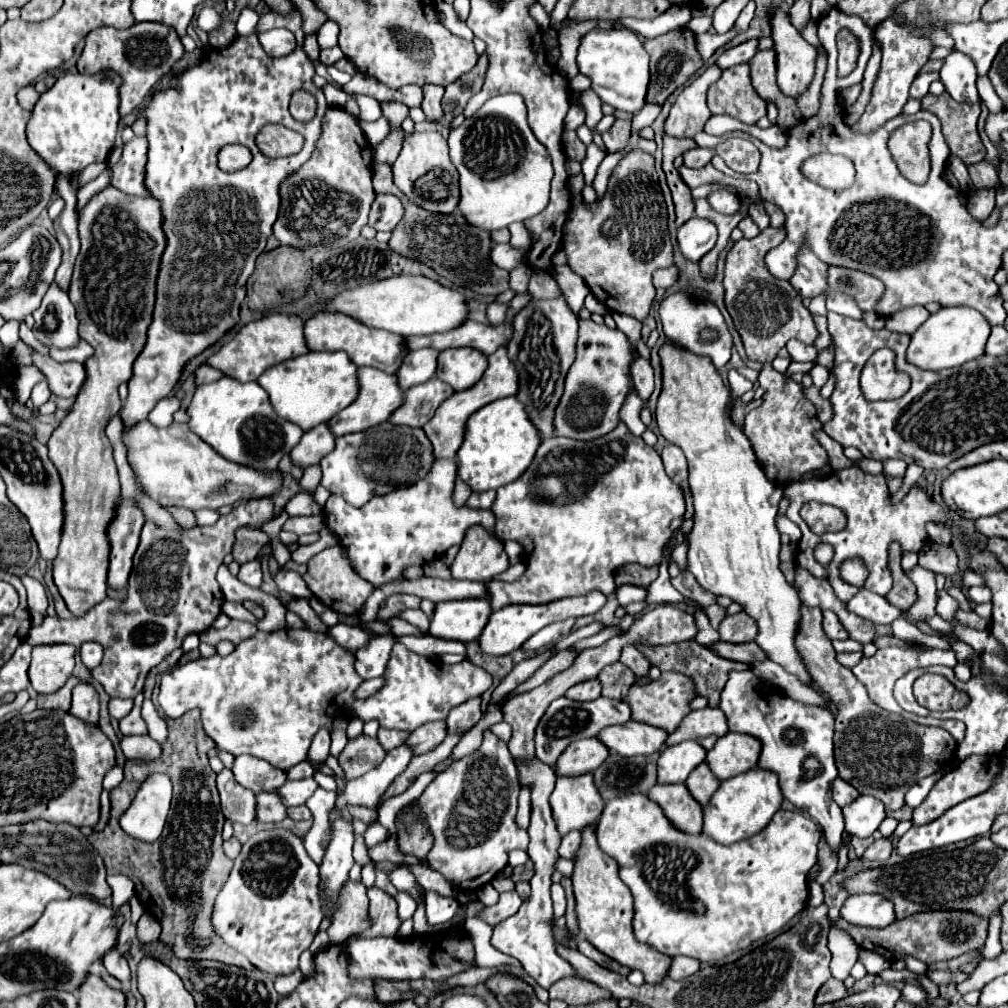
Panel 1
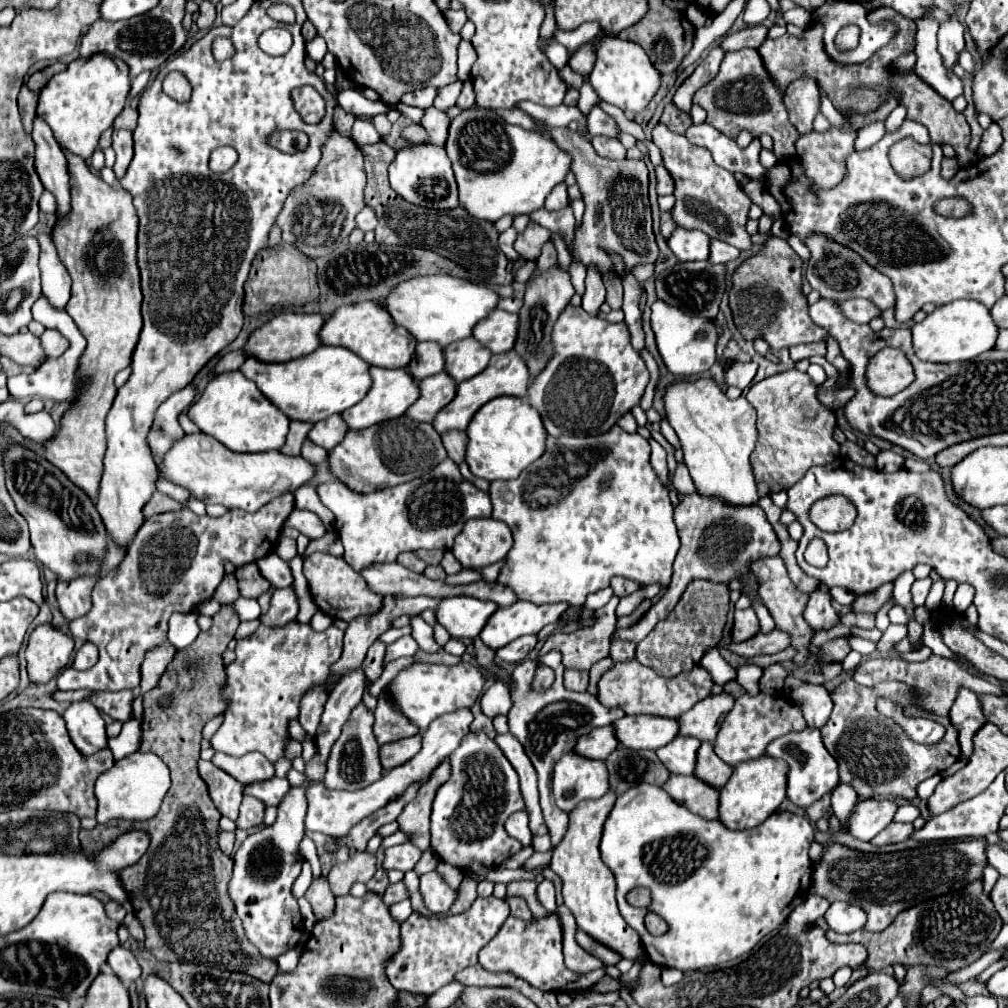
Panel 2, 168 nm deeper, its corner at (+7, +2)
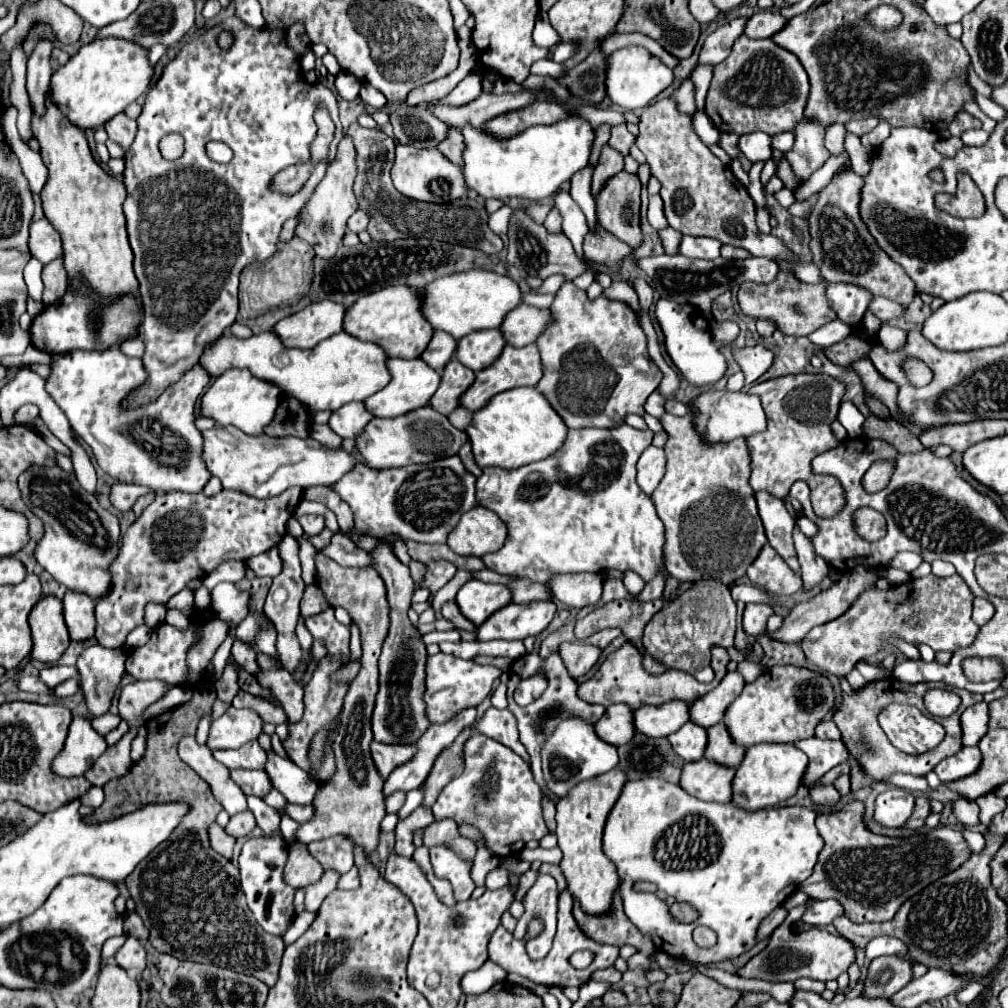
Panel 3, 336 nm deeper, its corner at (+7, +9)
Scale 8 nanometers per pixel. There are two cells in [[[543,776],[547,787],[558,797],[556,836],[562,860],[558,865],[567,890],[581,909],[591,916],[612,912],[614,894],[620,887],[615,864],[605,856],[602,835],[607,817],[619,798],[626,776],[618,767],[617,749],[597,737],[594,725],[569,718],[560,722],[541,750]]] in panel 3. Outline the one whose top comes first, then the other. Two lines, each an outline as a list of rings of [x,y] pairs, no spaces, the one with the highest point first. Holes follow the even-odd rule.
[[[569,718],[560,722],[555,733],[547,738],[541,750],[543,776],[547,787],[558,799],[570,794],[570,790],[580,782],[598,778],[609,770],[618,767],[617,749],[597,737],[594,725],[580,721],[579,718]]]
[[[619,767],[580,782],[556,803],[556,836],[562,860],[558,865],[565,877],[567,890],[574,901],[579,901],[581,909],[591,916],[604,916],[612,912],[614,894],[620,887],[615,864],[605,856],[602,849],[602,835],[607,817],[619,798],[625,785],[626,776]]]

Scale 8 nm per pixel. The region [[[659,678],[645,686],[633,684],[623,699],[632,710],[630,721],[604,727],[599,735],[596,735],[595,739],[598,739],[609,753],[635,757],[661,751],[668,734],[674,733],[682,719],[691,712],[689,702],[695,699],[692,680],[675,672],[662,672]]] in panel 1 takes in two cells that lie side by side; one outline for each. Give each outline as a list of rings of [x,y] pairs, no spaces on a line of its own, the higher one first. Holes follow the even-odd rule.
[[[662,672],[659,678],[645,686],[633,684],[623,701],[627,701],[630,705],[633,721],[662,728],[670,734],[676,731],[682,719],[691,712],[689,702],[695,699],[693,682],[686,675],[675,672]]]
[[[631,718],[626,723],[604,727],[595,739],[598,739],[609,753],[635,757],[661,751],[667,737],[668,732],[664,729],[651,727]]]

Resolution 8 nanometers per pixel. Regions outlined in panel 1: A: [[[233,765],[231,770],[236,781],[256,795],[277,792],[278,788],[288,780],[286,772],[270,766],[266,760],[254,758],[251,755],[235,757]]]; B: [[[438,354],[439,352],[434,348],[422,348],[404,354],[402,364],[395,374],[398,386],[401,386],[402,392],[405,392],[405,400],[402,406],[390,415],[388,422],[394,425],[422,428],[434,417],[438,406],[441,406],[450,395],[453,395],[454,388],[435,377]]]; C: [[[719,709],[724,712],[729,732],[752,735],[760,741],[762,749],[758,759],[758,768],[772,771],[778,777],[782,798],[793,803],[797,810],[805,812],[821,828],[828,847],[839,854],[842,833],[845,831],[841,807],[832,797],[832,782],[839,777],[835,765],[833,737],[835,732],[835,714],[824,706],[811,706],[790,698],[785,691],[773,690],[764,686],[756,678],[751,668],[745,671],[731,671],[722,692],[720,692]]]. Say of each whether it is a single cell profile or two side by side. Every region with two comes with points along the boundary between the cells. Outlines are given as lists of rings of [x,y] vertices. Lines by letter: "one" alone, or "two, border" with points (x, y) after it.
A: one
B: two, border (434, 376), (420, 384), (410, 386), (405, 392)
C: one

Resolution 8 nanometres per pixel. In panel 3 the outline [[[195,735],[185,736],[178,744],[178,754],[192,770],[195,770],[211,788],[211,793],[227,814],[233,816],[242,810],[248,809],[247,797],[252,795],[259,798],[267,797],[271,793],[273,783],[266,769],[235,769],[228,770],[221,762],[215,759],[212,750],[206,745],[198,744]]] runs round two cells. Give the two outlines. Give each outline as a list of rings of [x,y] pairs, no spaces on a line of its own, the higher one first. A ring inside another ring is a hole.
[[[195,735],[185,736],[178,744],[178,754],[211,788],[211,793],[227,814],[233,816],[248,809],[247,797],[230,776],[227,766],[215,759],[212,750],[198,744]]]
[[[235,769],[230,770],[230,776],[241,787],[246,797],[252,795],[263,799],[273,788],[266,769]]]

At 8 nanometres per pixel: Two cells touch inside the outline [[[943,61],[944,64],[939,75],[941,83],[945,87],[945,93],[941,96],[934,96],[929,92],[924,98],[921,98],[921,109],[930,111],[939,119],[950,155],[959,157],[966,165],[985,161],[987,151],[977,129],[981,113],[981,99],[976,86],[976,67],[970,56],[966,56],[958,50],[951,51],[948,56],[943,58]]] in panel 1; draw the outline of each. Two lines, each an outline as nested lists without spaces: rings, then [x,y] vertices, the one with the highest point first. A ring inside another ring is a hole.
[[[953,50],[951,53],[943,58],[943,65],[940,69],[941,83],[945,87],[945,92],[954,99],[957,103],[979,103],[981,102],[977,83],[976,67],[970,56],[964,55],[961,51]]]
[[[929,92],[924,98],[921,98],[921,101],[921,109],[930,111],[931,114],[934,114],[939,119],[950,155],[959,157],[966,165],[985,161],[987,151],[977,129],[981,113],[981,102],[973,104],[957,103],[947,92],[941,96],[934,96]]]

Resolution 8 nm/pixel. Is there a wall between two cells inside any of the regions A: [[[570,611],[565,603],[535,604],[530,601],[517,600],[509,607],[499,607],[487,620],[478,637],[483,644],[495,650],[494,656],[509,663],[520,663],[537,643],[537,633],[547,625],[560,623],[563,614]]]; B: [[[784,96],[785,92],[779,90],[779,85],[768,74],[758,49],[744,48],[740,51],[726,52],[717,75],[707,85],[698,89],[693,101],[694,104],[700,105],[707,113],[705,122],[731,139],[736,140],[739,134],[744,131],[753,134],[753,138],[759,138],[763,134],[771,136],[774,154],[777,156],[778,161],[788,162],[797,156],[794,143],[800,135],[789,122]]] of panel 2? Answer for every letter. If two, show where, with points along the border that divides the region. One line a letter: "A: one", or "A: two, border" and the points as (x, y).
A: two, border (536, 636), (534, 634), (518, 636), (495, 650)
B: one

